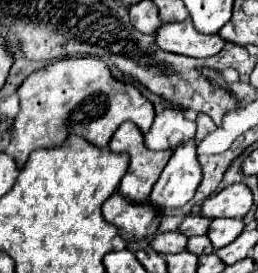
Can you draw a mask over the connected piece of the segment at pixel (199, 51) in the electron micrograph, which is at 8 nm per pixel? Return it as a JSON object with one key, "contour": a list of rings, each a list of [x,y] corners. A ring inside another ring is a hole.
{"contour":[[[189,18],[185,22],[163,24],[155,36],[157,36],[157,46],[163,48],[165,52],[183,54],[191,58],[215,56],[227,44],[219,34],[197,32],[197,28],[193,28]]]}

